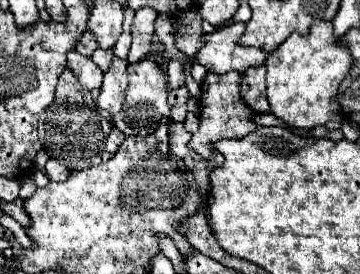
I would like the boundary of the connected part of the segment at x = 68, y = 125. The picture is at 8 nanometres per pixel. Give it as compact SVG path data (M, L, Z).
M66 68L58 80L54 104L48 106L38 124L42 148L48 152L50 158L62 162L62 166L66 166L68 170L84 170L90 166L98 166L106 150L106 136L110 128L110 116L100 114L92 94L84 86L80 86L78 78L74 78L74 74Z

